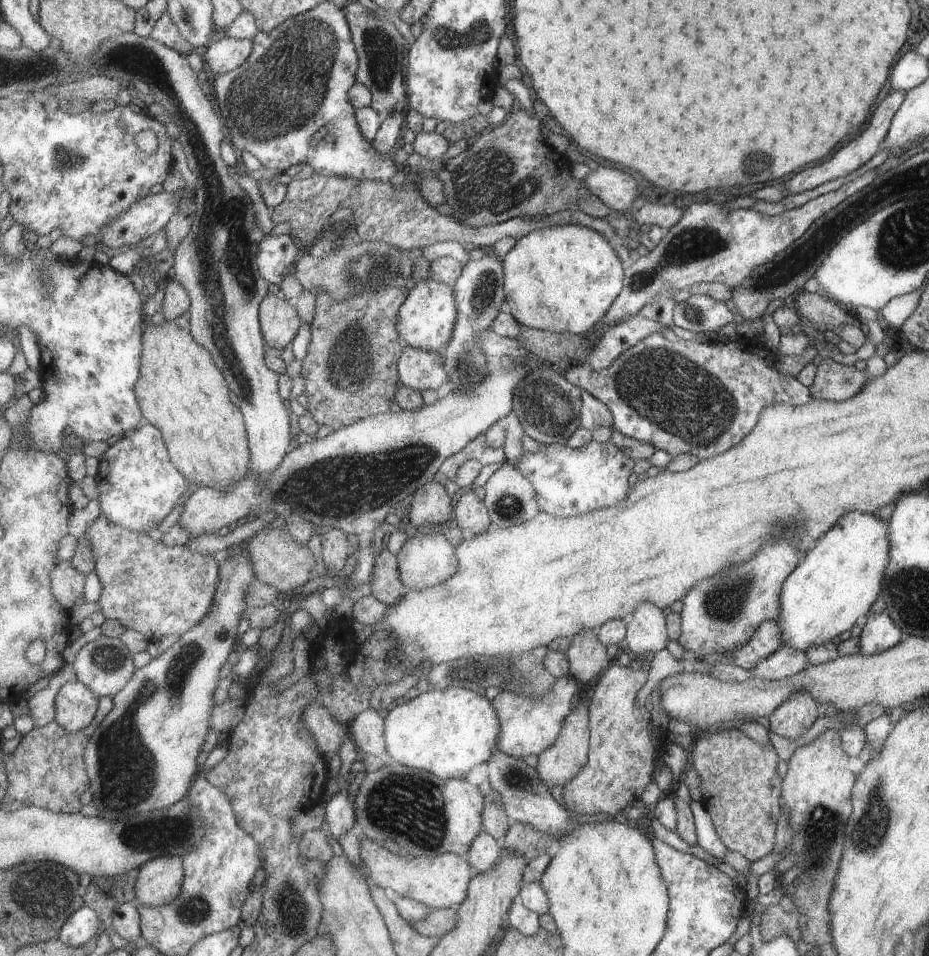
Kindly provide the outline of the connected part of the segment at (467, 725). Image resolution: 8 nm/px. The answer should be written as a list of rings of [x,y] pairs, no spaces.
[[[467,688],[423,690],[417,698],[399,702],[387,714],[387,730],[385,730],[387,762],[397,762],[407,768],[425,770],[435,776],[441,776],[443,780],[465,780],[465,774],[473,766],[485,764],[495,756],[495,752],[499,750],[499,738],[501,738],[501,718],[495,704],[489,702],[489,698]]]

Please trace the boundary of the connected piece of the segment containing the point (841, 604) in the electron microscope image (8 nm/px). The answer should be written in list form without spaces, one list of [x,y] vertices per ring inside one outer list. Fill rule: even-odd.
[[[849,512],[839,518],[839,522],[825,532],[823,538],[815,542],[815,546],[805,552],[801,564],[787,576],[787,580],[781,586],[779,594],[779,610],[781,616],[777,620],[781,628],[783,646],[795,648],[799,652],[805,652],[807,648],[817,648],[827,642],[837,642],[839,634],[845,630],[851,630],[855,620],[859,616],[865,616],[869,606],[875,602],[879,588],[883,588],[885,568],[889,564],[889,526],[883,520],[873,518],[873,514],[859,514]]]

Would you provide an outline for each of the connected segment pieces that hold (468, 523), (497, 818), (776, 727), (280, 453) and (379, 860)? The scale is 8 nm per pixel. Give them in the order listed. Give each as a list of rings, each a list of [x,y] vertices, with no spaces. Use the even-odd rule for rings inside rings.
[[[473,490],[461,496],[461,500],[457,502],[457,508],[455,508],[455,516],[457,516],[455,524],[461,530],[471,530],[475,536],[489,532],[489,526],[495,524],[491,520],[485,500],[479,500],[479,496]]]
[[[487,778],[481,786],[479,786],[485,794],[485,812],[483,812],[483,822],[485,822],[485,832],[489,832],[493,838],[497,840],[505,840],[505,836],[511,830],[511,818],[505,810],[503,804],[503,796],[493,788],[491,780]]]
[[[791,694],[783,704],[769,716],[769,732],[797,740],[805,734],[817,720],[817,702],[805,694]]]
[[[123,34],[123,36],[119,36],[119,38],[113,38],[113,40],[107,40],[97,52],[95,52],[95,56],[93,56],[93,76],[107,76],[107,78],[113,78],[113,80],[121,80],[121,82],[125,82],[125,84],[131,84],[135,78],[143,78],[143,80],[147,80],[149,82],[149,86],[151,86],[151,94],[155,96],[155,100],[157,102],[161,102],[165,108],[167,108],[167,112],[173,116],[173,124],[179,128],[179,132],[181,132],[181,136],[179,136],[179,142],[181,142],[181,146],[183,146],[183,150],[185,150],[185,154],[187,154],[187,164],[189,164],[189,168],[191,168],[191,172],[197,176],[197,184],[195,184],[195,204],[197,204],[197,214],[195,214],[195,226],[193,226],[193,230],[189,232],[189,236],[181,242],[181,246],[177,248],[177,252],[169,258],[169,262],[173,264],[173,268],[175,268],[175,280],[179,280],[185,288],[187,288],[187,292],[189,292],[189,296],[191,296],[191,300],[193,300],[193,306],[191,306],[191,334],[197,338],[197,342],[201,344],[201,346],[205,346],[205,348],[209,348],[209,352],[213,352],[213,358],[215,358],[215,362],[217,362],[217,366],[225,372],[225,378],[229,380],[229,388],[233,390],[233,394],[241,400],[241,410],[245,412],[245,422],[247,422],[247,438],[249,438],[249,442],[251,442],[251,472],[253,474],[259,474],[263,480],[265,478],[269,478],[283,462],[285,462],[285,458],[291,454],[291,450],[293,450],[293,446],[295,446],[295,430],[291,428],[291,424],[293,424],[293,414],[291,414],[291,406],[287,406],[287,402],[279,396],[279,372],[275,372],[275,370],[271,370],[269,368],[269,364],[267,364],[267,340],[265,340],[265,332],[263,332],[263,328],[261,328],[261,304],[263,304],[263,300],[271,294],[269,292],[269,282],[261,276],[261,268],[259,268],[259,264],[257,264],[257,256],[259,256],[259,250],[261,250],[261,242],[267,238],[267,232],[265,230],[249,230],[249,196],[247,196],[247,190],[243,190],[243,186],[239,186],[241,182],[239,180],[235,180],[235,178],[231,178],[231,166],[227,166],[225,164],[225,160],[221,158],[221,144],[223,142],[229,142],[229,136],[231,136],[231,132],[229,132],[229,126],[227,126],[227,122],[223,120],[223,114],[219,114],[219,110],[217,110],[217,106],[215,106],[215,98],[207,98],[207,94],[203,92],[203,88],[201,88],[201,82],[199,82],[199,76],[193,72],[193,68],[189,66],[189,62],[187,62],[187,56],[185,54],[181,54],[181,52],[177,52],[177,50],[173,50],[173,48],[169,48],[169,46],[165,46],[163,42],[157,42],[157,40],[153,40],[153,38],[141,38],[139,34]],[[231,202],[233,202],[233,242],[231,242]]]
[[[363,836],[363,862],[367,866],[367,872],[373,880],[373,886],[377,888],[389,888],[397,892],[403,898],[411,898],[417,902],[427,904],[431,910],[449,910],[459,908],[469,898],[469,884],[475,876],[475,870],[471,862],[459,854],[441,854],[437,858],[409,858],[399,856],[383,848],[383,844],[377,844],[369,836]]]

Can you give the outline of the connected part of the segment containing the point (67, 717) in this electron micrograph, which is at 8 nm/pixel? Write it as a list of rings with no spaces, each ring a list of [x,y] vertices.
[[[69,682],[57,694],[57,724],[67,728],[71,734],[85,730],[95,722],[99,708],[99,696],[85,682]]]

